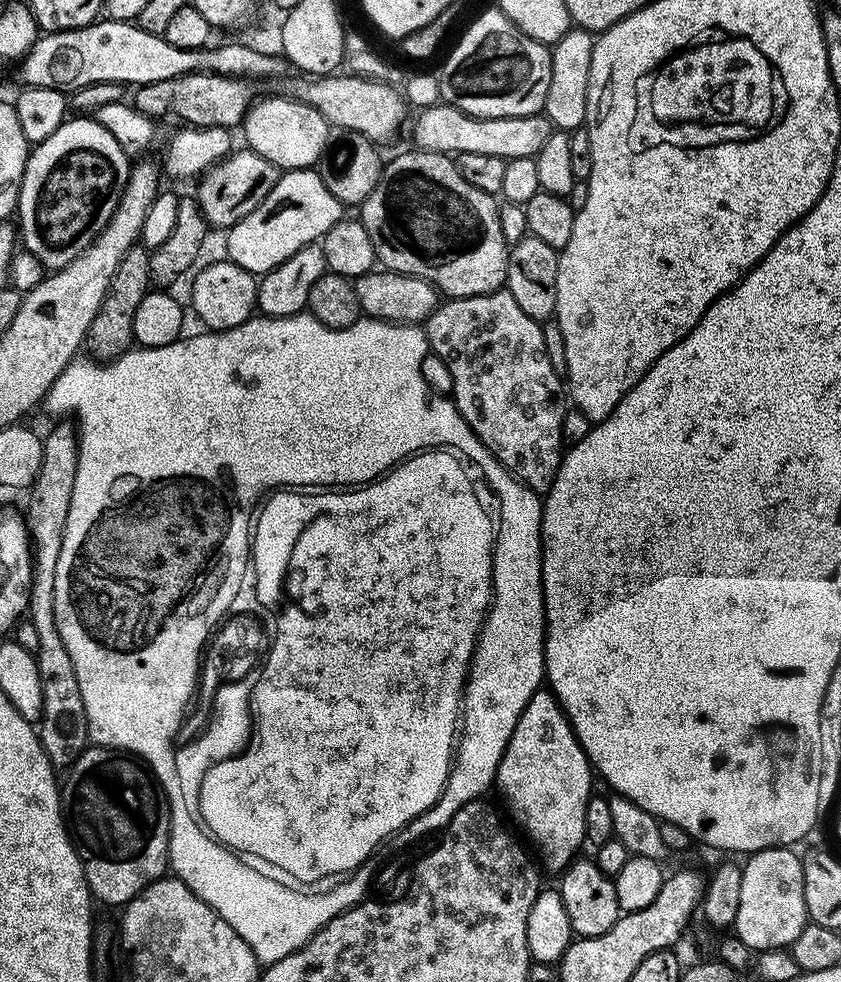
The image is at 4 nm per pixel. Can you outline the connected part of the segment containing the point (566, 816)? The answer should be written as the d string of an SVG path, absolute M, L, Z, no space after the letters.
M550 690L535 692L530 702L526 702L526 710L522 710L518 726L514 726L514 734L510 734L510 742L502 754L494 784L497 789L500 787L517 826L532 839L545 866L556 874L563 873L577 859L576 851L585 847L586 806L588 799L594 794L592 776L594 780L594 769L588 762L588 755L582 750L568 716L556 701L556 695Z

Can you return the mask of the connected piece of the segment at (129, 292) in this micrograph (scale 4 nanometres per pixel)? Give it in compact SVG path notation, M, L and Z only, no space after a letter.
M143 246L132 248L118 262L118 270L114 278L110 278L110 286L102 306L98 306L98 314L94 314L94 322L90 322L90 330L86 337L86 348L97 361L115 360L133 347L132 331L134 330L134 310L138 310L138 302L150 290L150 258L149 249Z

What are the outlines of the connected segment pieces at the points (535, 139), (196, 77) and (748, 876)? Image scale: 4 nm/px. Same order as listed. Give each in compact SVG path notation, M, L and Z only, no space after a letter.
M443 102L423 109L418 116L420 117L412 124L412 140L419 151L494 154L494 158L506 161L514 158L534 158L554 130L548 117L543 114L514 118L478 118L458 110L453 104Z
M188 73L178 79L167 79L139 85L135 89L132 105L144 116L159 118L171 112L184 119L191 127L226 128L239 127L252 106L255 96L245 77L214 75L212 73Z
M791 847L764 848L753 852L742 864L742 895L738 897L738 914L734 925L734 935L753 953L765 952L771 948L788 948L795 942L810 921L803 894L803 862L799 855L792 853Z

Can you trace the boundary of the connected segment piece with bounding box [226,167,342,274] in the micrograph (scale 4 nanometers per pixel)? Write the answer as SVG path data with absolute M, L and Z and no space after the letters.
M311 167L285 171L274 186L274 190L270 190L270 194L266 194L266 198L262 198L262 202L254 206L250 214L246 214L246 218L242 218L235 226L227 229L227 259L253 274L266 273L271 268L277 268L282 262L286 262L286 258L290 258L307 244L323 241L324 235L341 219L342 205L338 202L338 198L334 198L334 194L330 194L330 190L326 190L326 182L322 182L319 171Z

